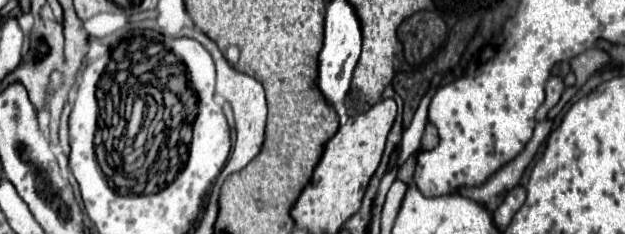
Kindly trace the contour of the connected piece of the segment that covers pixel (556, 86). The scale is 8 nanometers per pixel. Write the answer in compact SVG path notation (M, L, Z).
M550 77L550 79L546 81L546 99L544 99L544 103L538 107L538 111L536 111L536 121L544 121L544 119L546 119L546 113L558 103L562 91L564 91L564 83L562 83L560 77Z

